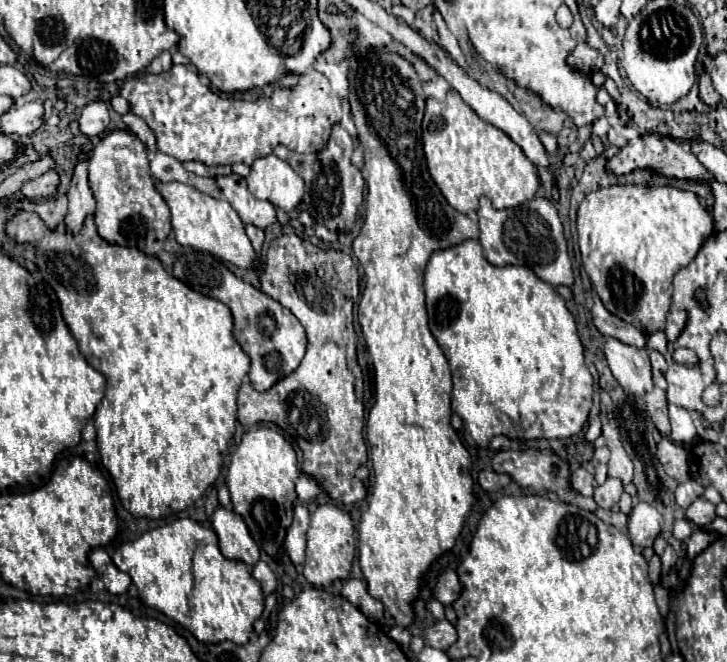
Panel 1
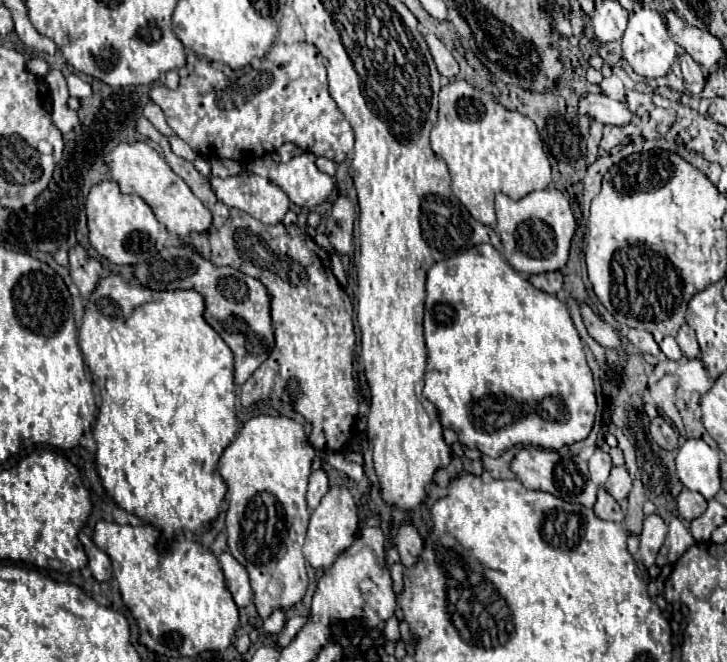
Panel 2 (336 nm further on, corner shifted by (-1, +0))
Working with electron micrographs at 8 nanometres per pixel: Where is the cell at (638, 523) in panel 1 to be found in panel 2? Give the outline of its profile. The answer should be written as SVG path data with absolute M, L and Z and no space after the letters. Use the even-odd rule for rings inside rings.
M657 514L647 516L645 522L643 522L643 532L639 536L639 540L641 540L639 552L641 552L643 564L647 568L651 568L655 564L655 558L659 554L659 548L665 542L665 536L667 536L667 524L663 522L663 518L657 516Z

